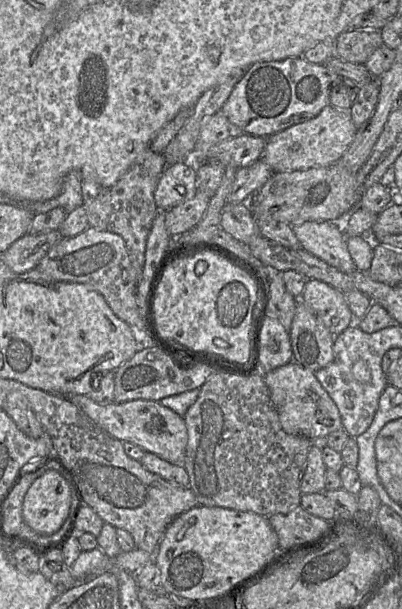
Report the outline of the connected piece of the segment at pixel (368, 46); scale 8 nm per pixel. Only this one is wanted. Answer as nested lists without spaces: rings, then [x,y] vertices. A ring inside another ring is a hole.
[[[349,29],[334,39],[334,56],[343,61],[364,64],[383,44],[381,30]]]

